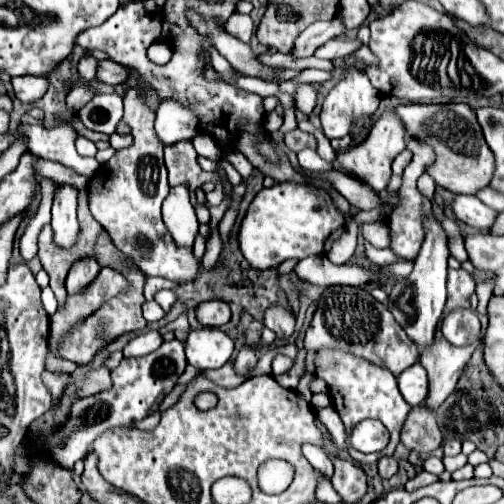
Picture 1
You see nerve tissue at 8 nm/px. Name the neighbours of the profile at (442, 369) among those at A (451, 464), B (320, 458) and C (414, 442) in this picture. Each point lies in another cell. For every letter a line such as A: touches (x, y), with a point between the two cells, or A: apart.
A: apart
B: apart
C: touches (428, 409)

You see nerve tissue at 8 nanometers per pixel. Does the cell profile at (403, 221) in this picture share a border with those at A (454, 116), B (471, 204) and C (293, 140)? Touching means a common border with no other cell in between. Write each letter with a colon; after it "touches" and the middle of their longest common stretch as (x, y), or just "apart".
A: touches (428, 146)
B: apart
C: apart

